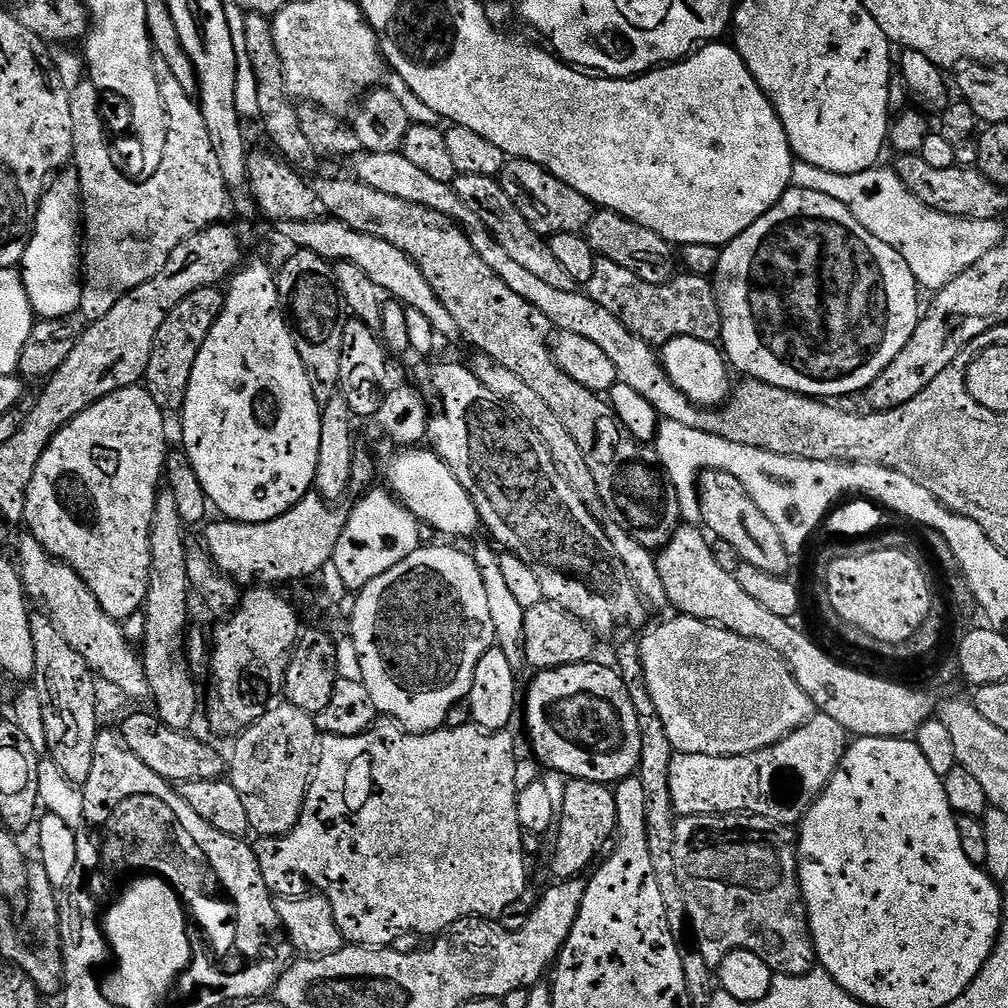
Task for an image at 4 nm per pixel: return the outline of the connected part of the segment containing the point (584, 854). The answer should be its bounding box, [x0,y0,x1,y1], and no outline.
[552,779,616,881]

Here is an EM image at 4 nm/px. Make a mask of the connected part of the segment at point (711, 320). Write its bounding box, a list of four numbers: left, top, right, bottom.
[586,256,722,346]

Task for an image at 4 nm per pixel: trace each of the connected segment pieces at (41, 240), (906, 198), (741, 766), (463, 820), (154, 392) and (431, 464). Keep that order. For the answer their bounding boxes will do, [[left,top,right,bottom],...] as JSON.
[[19,175,82,320],[792,160,1005,294],[670,714,850,825],[254,722,528,946],[143,287,224,414],[384,446,481,536]]

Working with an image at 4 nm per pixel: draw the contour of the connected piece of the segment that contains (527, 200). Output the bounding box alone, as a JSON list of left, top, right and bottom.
[498,159,598,238]

